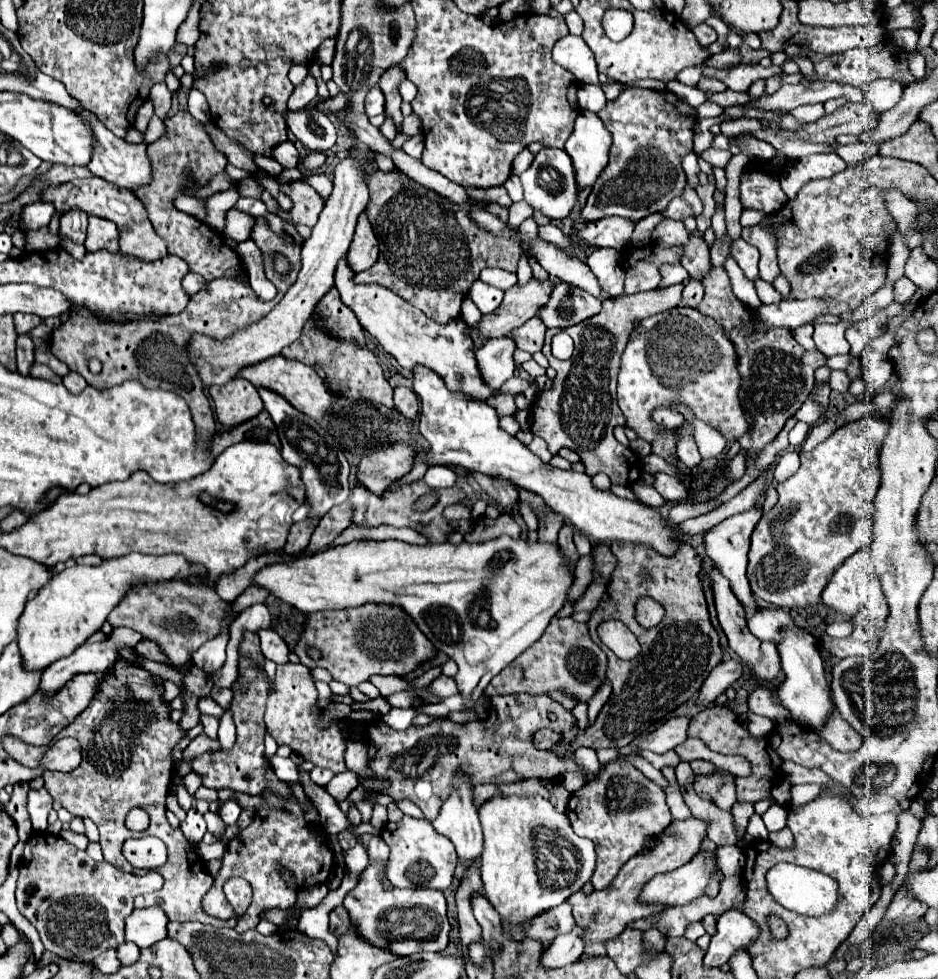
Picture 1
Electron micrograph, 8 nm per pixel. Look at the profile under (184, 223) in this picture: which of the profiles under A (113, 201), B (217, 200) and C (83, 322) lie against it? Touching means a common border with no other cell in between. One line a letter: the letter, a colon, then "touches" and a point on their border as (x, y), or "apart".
A: touches (151, 222)
B: touches (211, 228)
C: touches (227, 277)

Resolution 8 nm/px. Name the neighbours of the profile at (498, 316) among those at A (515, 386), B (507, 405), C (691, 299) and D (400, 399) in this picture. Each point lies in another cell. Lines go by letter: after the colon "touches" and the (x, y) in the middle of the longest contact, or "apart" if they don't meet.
A: apart
B: apart
C: apart
D: apart

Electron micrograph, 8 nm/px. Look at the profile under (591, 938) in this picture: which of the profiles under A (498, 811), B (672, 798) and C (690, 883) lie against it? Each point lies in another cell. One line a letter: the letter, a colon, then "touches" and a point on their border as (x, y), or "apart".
A: touches (573, 893)
B: touches (682, 820)
C: touches (655, 876)

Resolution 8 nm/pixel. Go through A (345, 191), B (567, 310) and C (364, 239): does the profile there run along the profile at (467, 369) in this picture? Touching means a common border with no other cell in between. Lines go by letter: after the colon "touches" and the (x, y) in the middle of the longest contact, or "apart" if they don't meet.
A: touches (335, 271)
B: apart
C: touches (349, 265)

